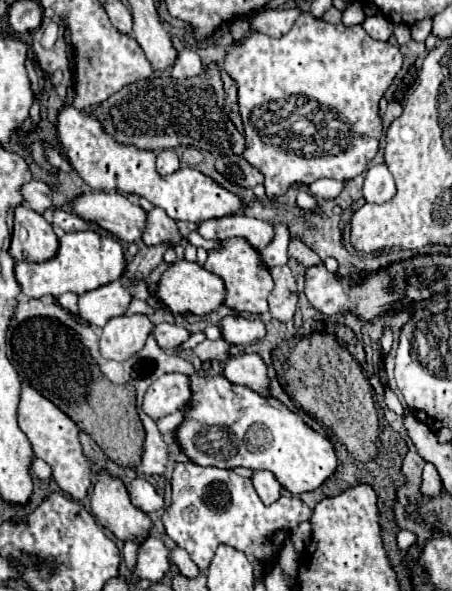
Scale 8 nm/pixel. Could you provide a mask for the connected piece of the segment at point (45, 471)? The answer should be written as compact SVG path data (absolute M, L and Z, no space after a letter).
M33 458L33 466L31 466L33 474L39 478L39 480L51 480L51 468L39 460L39 458Z

